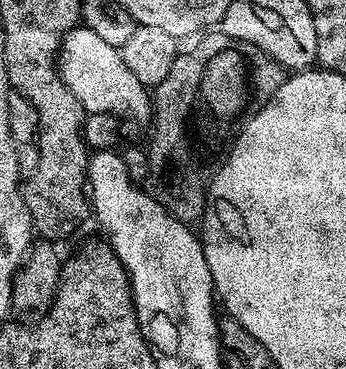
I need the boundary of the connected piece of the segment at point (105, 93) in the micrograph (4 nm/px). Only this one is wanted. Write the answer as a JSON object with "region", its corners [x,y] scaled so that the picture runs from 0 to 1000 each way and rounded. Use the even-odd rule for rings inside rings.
{"region":[[[228,70],[191,89],[179,100],[179,127],[162,171],[173,187],[179,220],[191,228],[191,241],[228,271],[240,306],[298,304],[315,314],[341,317],[344,328],[390,325],[399,336],[416,333],[419,325],[425,333],[436,322],[439,260],[425,230],[410,228],[405,211],[393,211],[393,201],[382,201],[382,190],[370,190],[370,179],[358,179],[350,138],[312,125],[312,114],[295,111],[269,81]]]}

